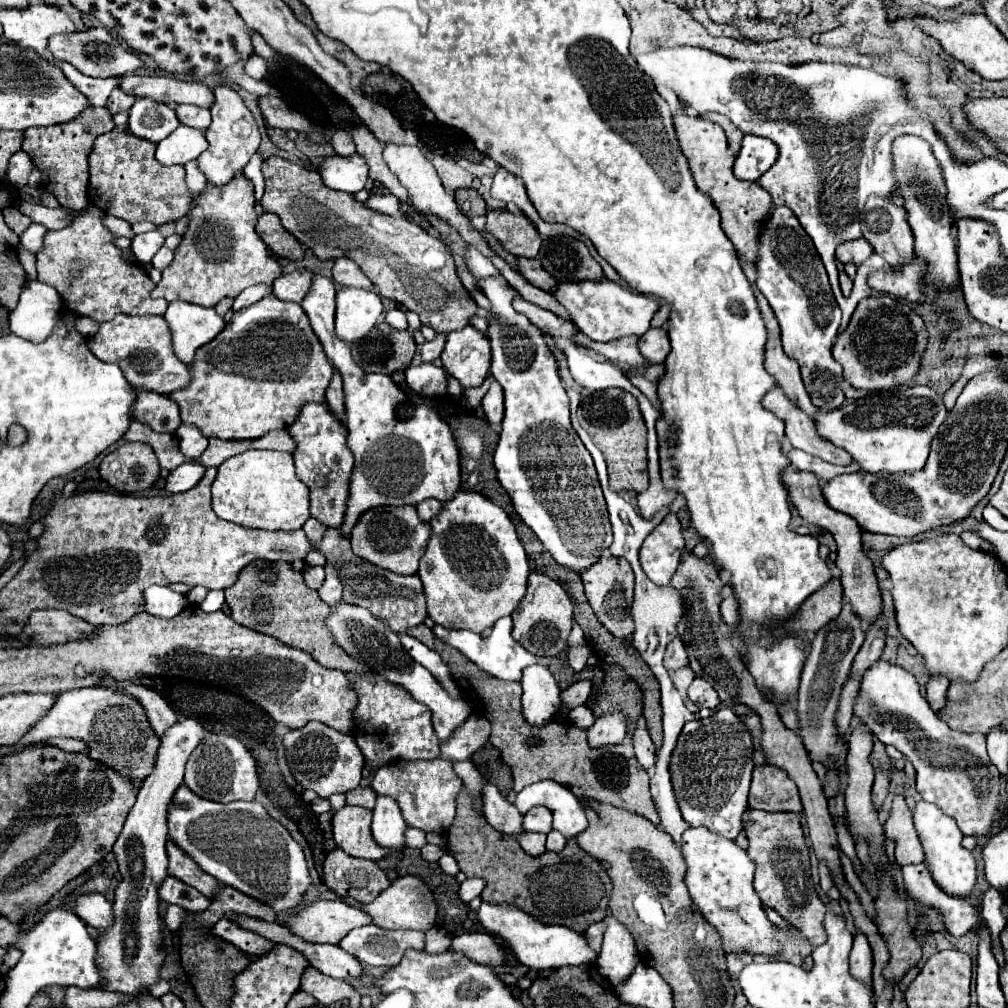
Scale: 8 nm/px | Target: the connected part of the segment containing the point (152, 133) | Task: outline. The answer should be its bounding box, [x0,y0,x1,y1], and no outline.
[128,98,180,144]

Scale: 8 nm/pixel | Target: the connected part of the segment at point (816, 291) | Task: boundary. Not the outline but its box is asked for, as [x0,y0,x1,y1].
[756,208,846,410]

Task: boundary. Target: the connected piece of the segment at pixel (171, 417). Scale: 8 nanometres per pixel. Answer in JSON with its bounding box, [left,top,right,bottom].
[134,392,182,434]

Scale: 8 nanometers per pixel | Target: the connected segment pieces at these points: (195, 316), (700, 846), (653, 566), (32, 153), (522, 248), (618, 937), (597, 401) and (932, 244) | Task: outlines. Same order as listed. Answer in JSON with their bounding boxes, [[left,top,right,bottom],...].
[[164,300,224,366],[682,828,780,954],[640,512,684,586],[22,108,114,212],[486,210,540,258],[596,914,640,984],[578,388,648,492],[892,136,958,288]]

